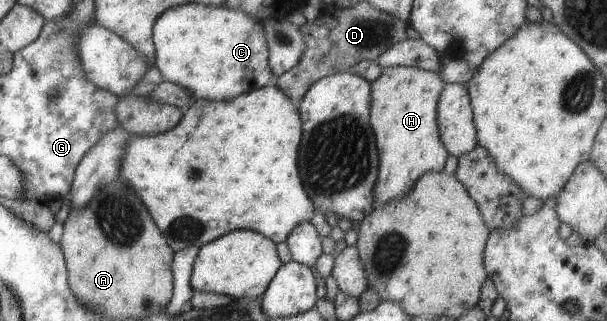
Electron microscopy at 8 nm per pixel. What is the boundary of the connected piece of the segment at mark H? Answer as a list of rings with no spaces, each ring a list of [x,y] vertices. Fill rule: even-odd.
[[[402,65],[382,68],[379,77],[370,82],[369,125],[373,130],[377,153],[379,153],[379,177],[377,177],[375,189],[373,189],[374,209],[386,204],[389,200],[406,194],[422,173],[443,171],[443,164],[448,153],[439,139],[436,103],[444,84],[438,73]]]

